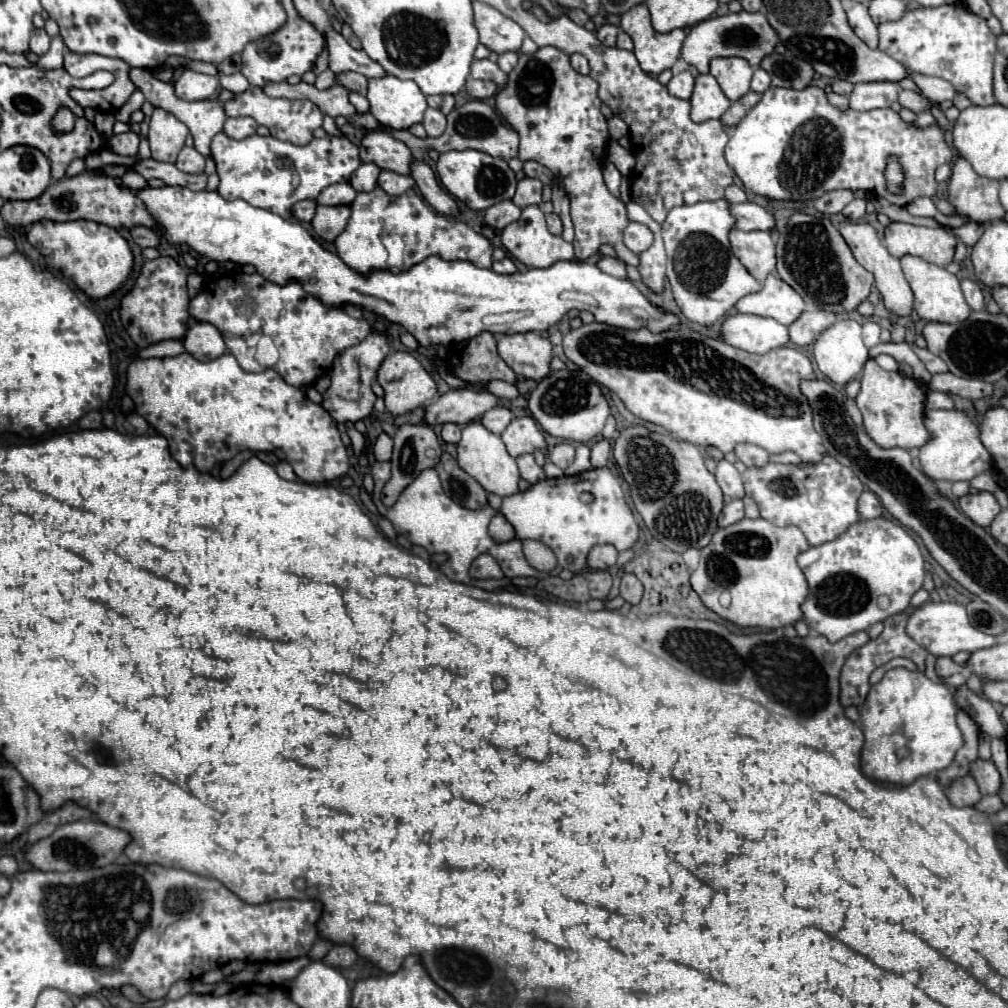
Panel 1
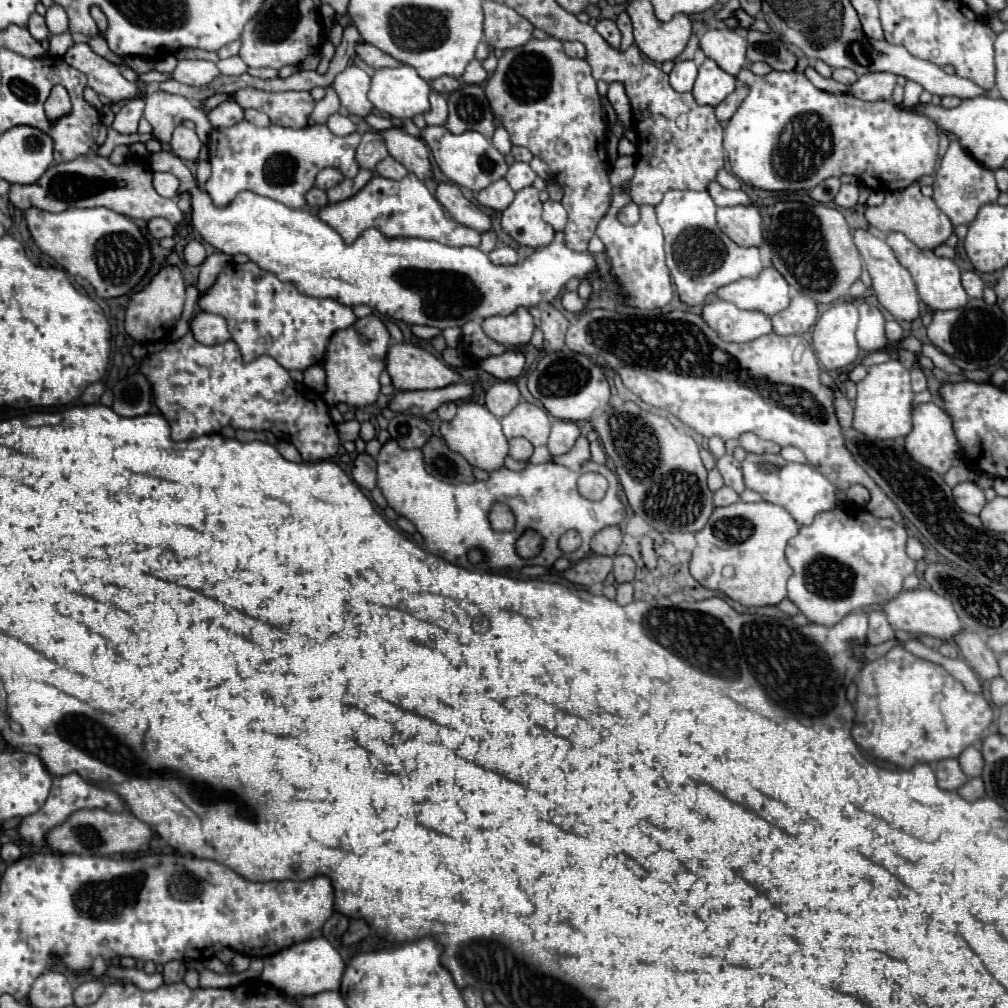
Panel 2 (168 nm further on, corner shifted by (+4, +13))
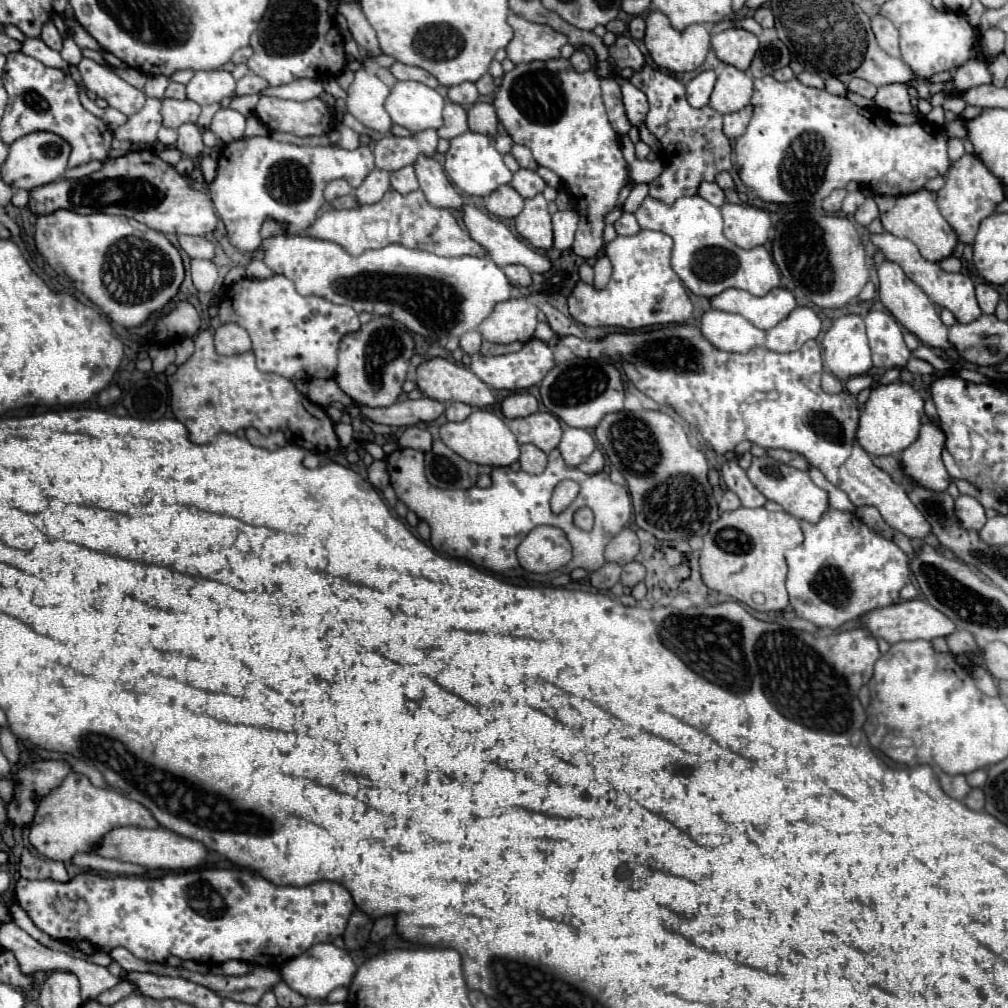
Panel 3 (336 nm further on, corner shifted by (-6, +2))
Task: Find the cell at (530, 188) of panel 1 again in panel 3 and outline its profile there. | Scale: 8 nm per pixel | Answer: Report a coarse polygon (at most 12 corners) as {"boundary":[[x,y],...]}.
{"boundary":[[519,169],[513,187],[523,199],[535,197],[545,183],[535,171]]}

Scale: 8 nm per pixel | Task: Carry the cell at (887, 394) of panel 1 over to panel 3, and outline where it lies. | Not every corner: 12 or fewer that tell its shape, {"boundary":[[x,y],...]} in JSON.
{"boundary":[[903,381],[871,391],[857,441],[873,457],[919,437],[923,399]]}

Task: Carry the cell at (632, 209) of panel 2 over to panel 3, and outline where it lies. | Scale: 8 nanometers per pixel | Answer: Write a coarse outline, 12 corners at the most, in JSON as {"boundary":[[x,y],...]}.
{"boundary":[[623,213],[615,223],[619,235],[641,231],[633,213]]}

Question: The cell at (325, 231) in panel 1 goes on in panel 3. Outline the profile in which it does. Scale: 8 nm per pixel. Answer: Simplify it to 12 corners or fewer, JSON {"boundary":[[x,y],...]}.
{"boundary":[[373,169],[355,189],[359,205],[371,205],[389,191],[389,173]]}

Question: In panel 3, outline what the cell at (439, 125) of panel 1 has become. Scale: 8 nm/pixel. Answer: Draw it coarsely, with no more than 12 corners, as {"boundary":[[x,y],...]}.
{"boundary":[[457,103],[443,109],[437,135],[453,139],[467,131],[467,113]]}

